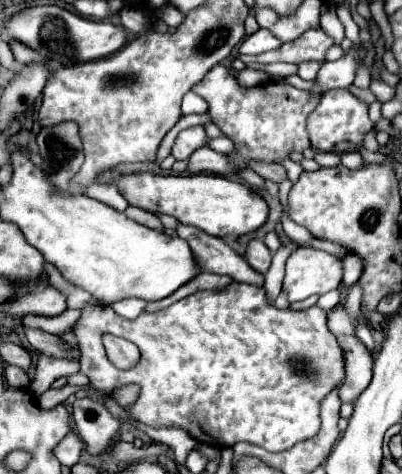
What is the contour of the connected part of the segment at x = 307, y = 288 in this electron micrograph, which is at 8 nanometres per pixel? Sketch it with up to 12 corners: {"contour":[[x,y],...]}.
{"contour":[[311,247],[287,259],[283,287],[303,301],[341,285],[343,261]]}

